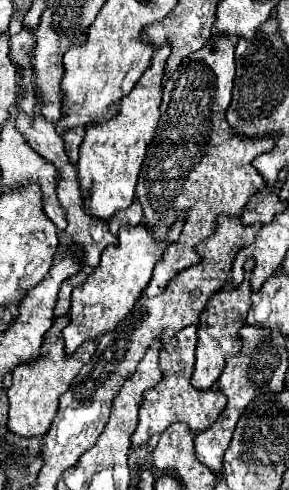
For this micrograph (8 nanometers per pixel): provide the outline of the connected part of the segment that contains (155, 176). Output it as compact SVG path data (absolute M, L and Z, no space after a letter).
M210 38L204 48L192 52L184 62L178 66L178 70L172 74L172 78L164 84L162 90L162 104L160 104L160 120L156 126L156 134L152 142L146 148L146 158L142 162L142 170L138 176L136 186L136 198L144 210L144 226L148 232L160 236L168 234L170 226L178 218L178 212L184 212L184 228L176 242L168 244L164 250L162 262L156 264L154 276L144 290L146 298L162 294L170 280L186 270L188 266L200 264L202 256L196 252L196 246L204 240L208 240L218 226L218 216L240 216L244 212L244 206L248 204L250 196L254 196L260 188L264 188L264 180L260 174L252 168L252 158L256 154L262 154L264 150L272 148L272 138L264 140L246 140L236 134L232 134L232 128L228 126L224 118L224 110L230 104L232 96L232 84L234 84L234 44L230 38Z

